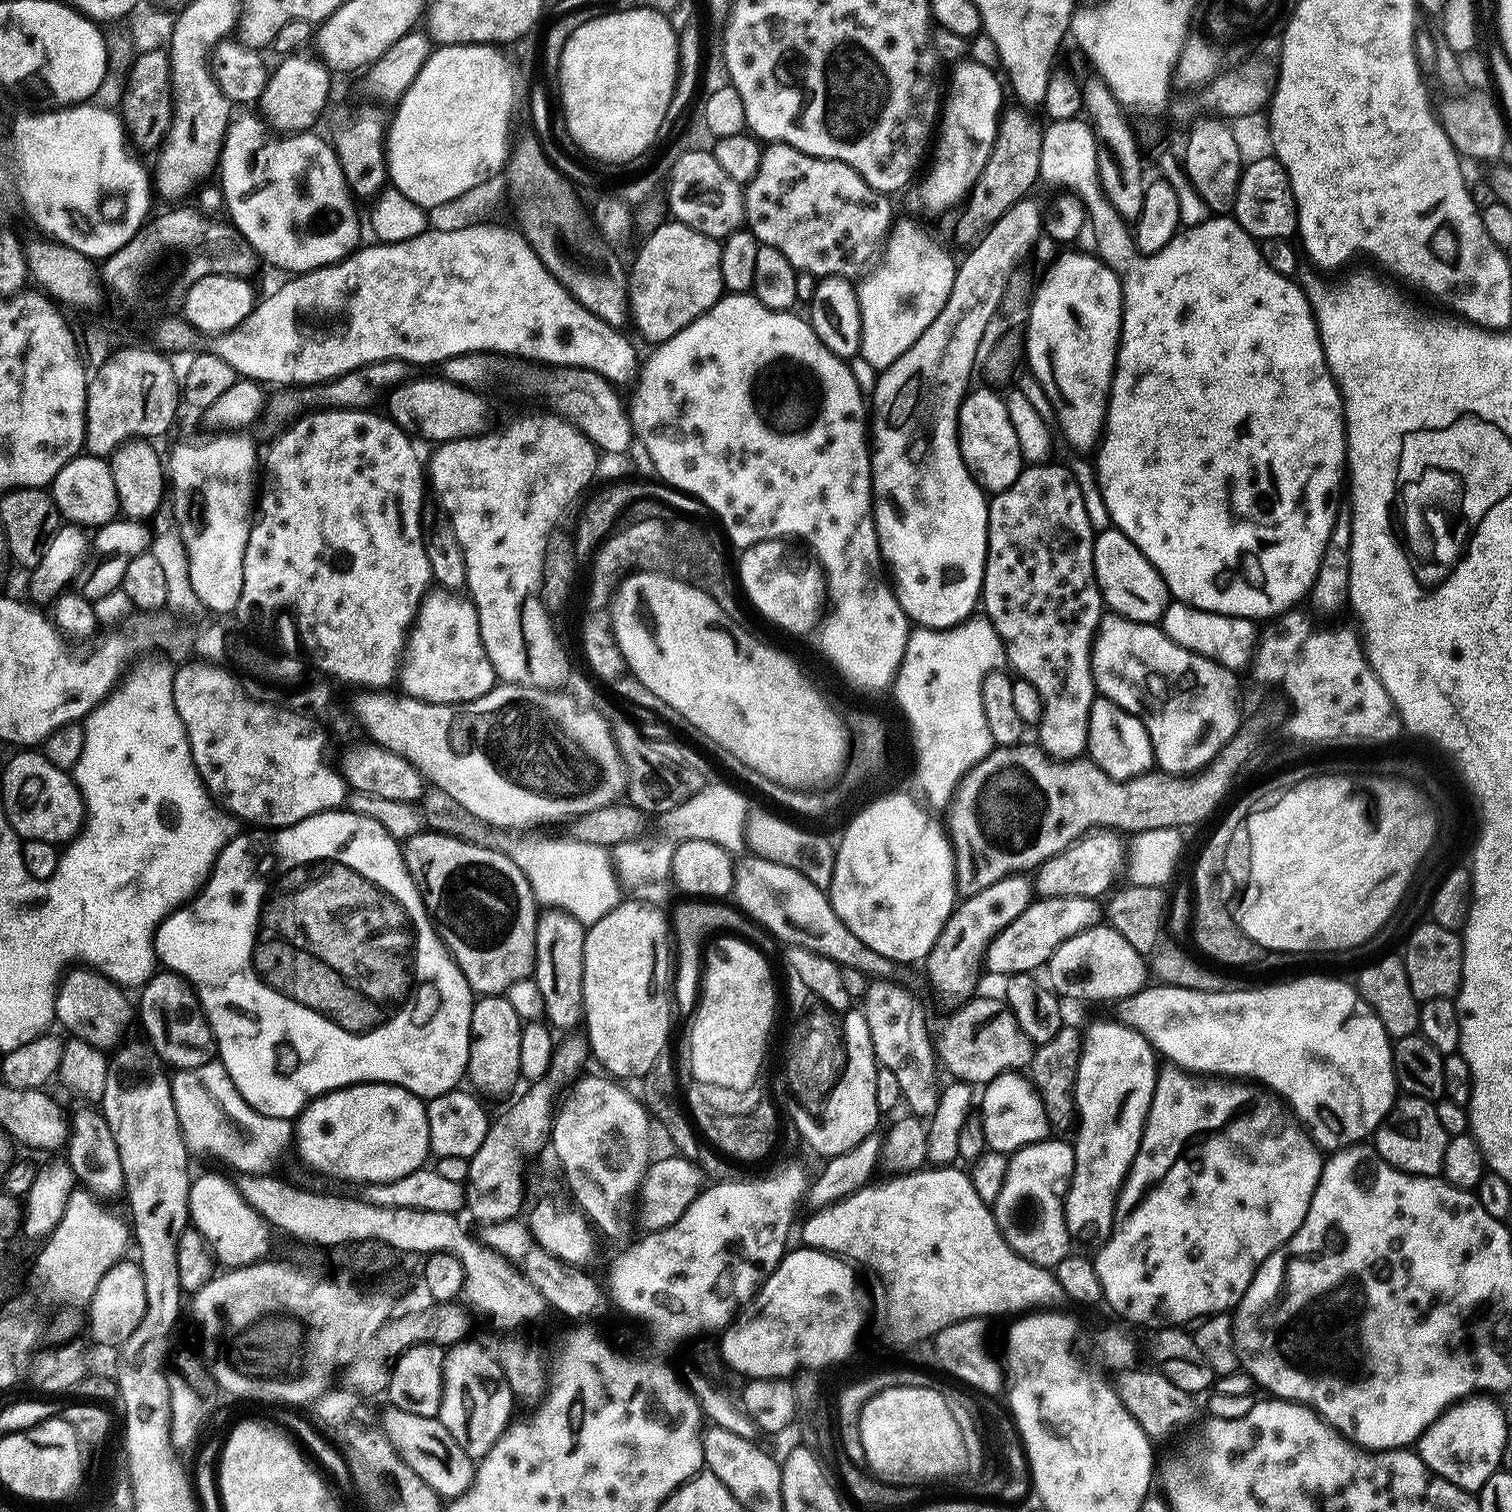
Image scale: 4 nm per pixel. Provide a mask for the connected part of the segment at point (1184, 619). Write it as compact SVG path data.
M1179 602L1169 603L1168 608L1162 617L1162 627L1167 634L1177 644L1182 646L1187 652L1197 652L1199 656L1205 656L1216 663L1221 664L1225 670L1236 670L1249 663L1254 655L1254 649L1258 643L1258 628L1253 621L1242 616L1223 616L1217 612L1203 612L1201 608L1191 608L1188 604Z

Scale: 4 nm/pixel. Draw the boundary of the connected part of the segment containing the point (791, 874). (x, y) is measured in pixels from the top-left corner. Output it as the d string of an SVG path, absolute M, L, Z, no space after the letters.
M756 854L749 857L749 860L744 860L741 864L739 861L734 868L734 897L736 896L737 900L735 903L745 917L753 916L766 931L773 932L780 940L785 940L785 945L809 948L812 952L822 953L845 970L853 968L864 976L872 976L868 978L876 982L888 982L895 977L892 975L895 974L897 965L878 954L878 950L870 950L870 946L866 946L862 938L858 938L849 930L846 922L842 922L842 918L838 918L838 914L832 909L831 899L823 889L814 886L808 878L790 866L765 860Z

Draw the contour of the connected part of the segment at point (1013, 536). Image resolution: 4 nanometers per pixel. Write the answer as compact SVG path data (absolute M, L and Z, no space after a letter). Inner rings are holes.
M1036 462L1025 467L1020 477L1007 488L1005 492L995 493L988 500L988 549L984 559L984 587L982 589L982 612L992 623L994 630L1000 635L1004 643L1004 654L1007 663L1012 663L1015 675L1021 680L1030 682L1034 690L1040 695L1042 714L1038 731L1040 731L1039 747L1054 760L1063 762L1074 761L1085 755L1088 747L1088 719L1092 709L1092 701L1097 699L1096 681L1092 679L1092 641L1096 639L1096 630L1100 627L1100 617L1105 611L1104 599L1100 596L1100 587L1094 574L1094 550L1092 542L1094 539L1094 527L1092 520L1088 517L1088 504L1084 501L1084 492L1080 489L1078 481L1072 477L1068 468L1060 464L1048 464L1049 462Z

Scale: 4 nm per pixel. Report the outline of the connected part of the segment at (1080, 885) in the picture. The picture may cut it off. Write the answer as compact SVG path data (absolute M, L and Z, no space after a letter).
M1093 830L1088 835L1081 836L1075 844L1071 844L1069 848L1064 849L1056 856L1051 856L1049 860L1040 865L1034 876L1035 891L1041 897L1103 897L1117 883L1117 881L1115 882L1116 875L1119 872L1121 875L1122 869L1125 867L1126 840L1124 844L1123 839L1125 837L1116 830Z

